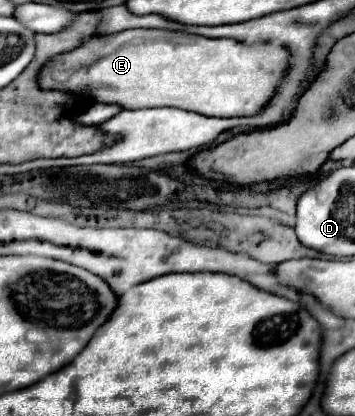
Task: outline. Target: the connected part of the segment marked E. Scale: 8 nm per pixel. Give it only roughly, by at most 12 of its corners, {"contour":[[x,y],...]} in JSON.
{"contour":[[170,29],[94,37],[40,87],[260,113],[292,53]]}

